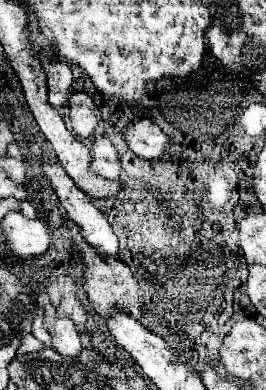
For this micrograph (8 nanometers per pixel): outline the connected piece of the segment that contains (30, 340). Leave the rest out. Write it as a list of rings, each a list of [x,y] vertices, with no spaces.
[[[26,335],[26,337],[24,337],[24,343],[20,343],[18,353],[20,353],[20,355],[24,355],[24,353],[40,351],[40,349],[44,349],[44,343],[42,343],[42,341],[38,341],[34,335]]]

